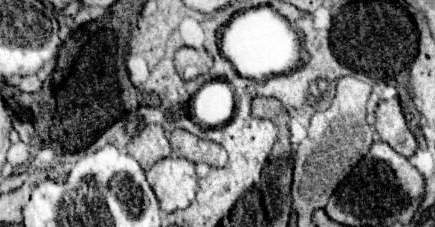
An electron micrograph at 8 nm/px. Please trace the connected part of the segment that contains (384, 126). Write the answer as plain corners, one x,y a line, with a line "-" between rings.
389,83
387,84
386,90
384,88
382,92
384,91
388,100
381,102
381,104
375,104
375,108
374,105
368,104
367,111
374,111
377,116
375,130
379,132
381,140
391,144
391,148
395,148
395,152
411,158
413,152
417,150
417,142
405,122
396,88

